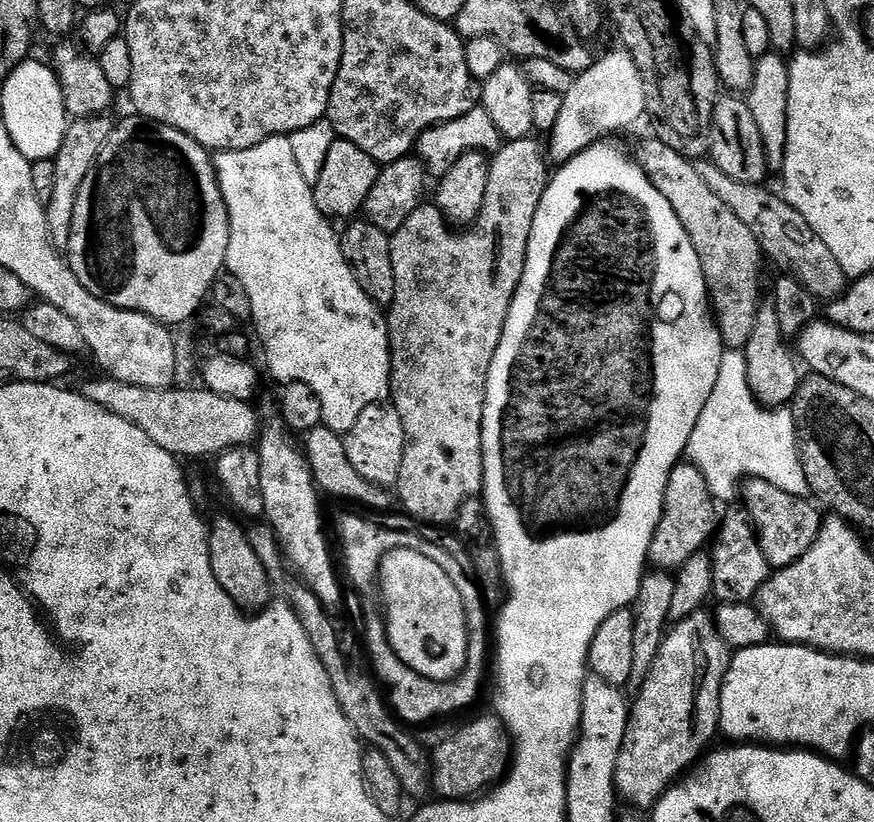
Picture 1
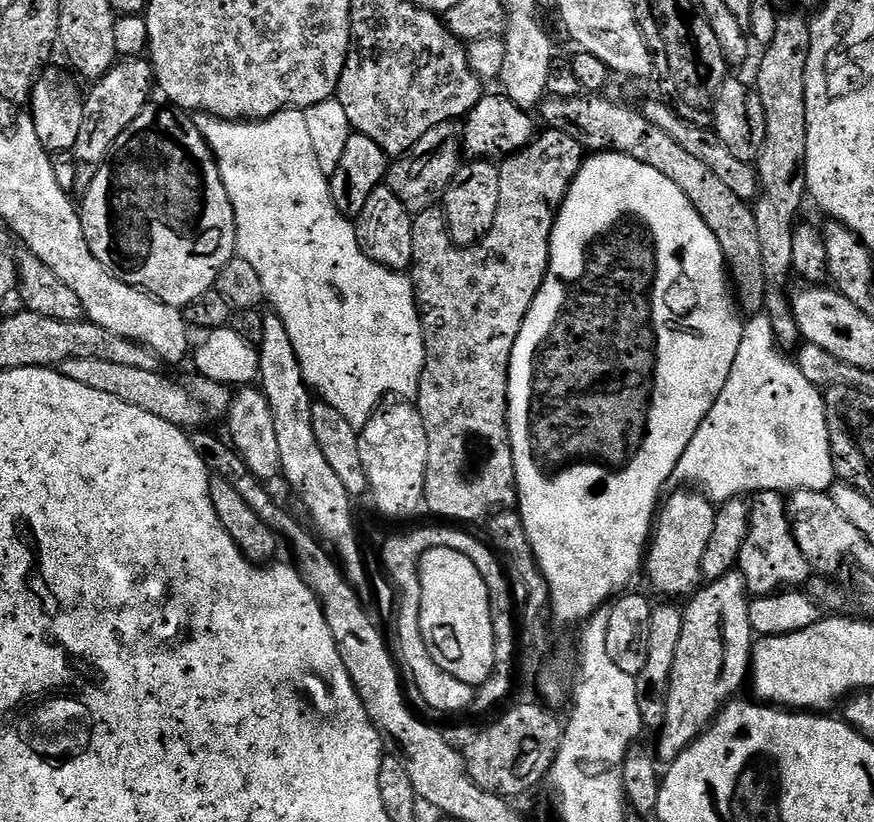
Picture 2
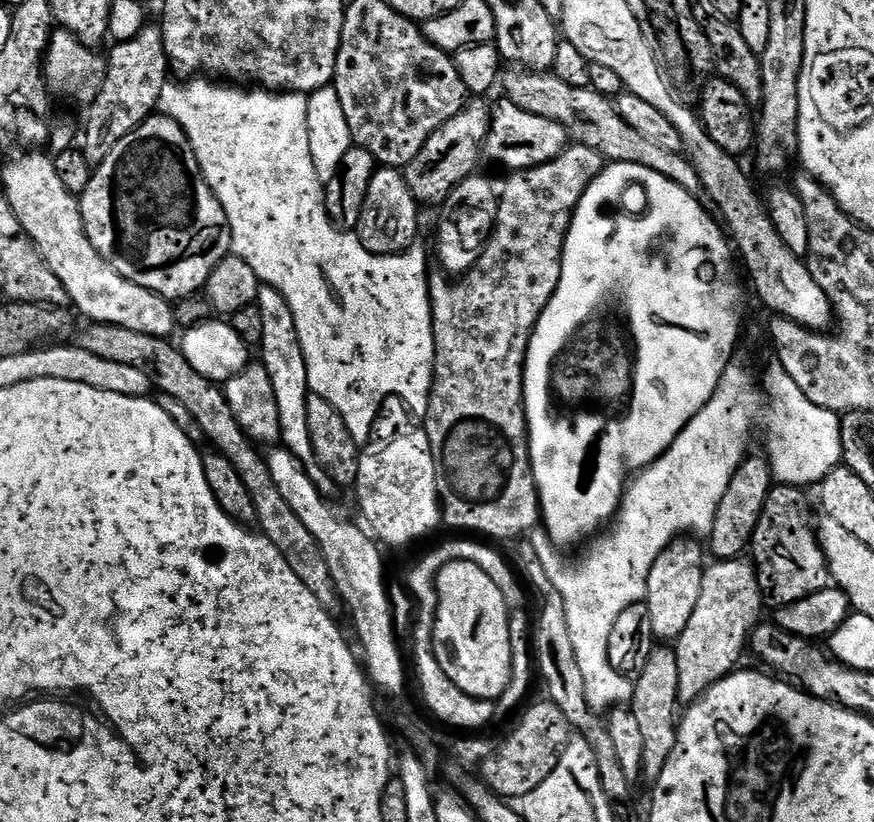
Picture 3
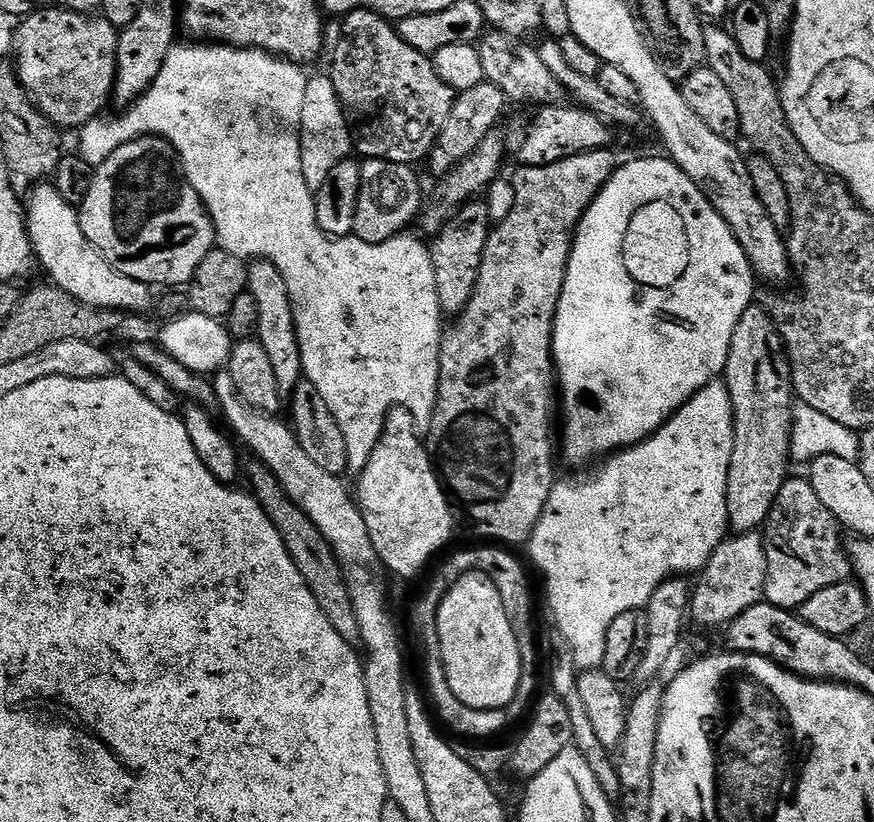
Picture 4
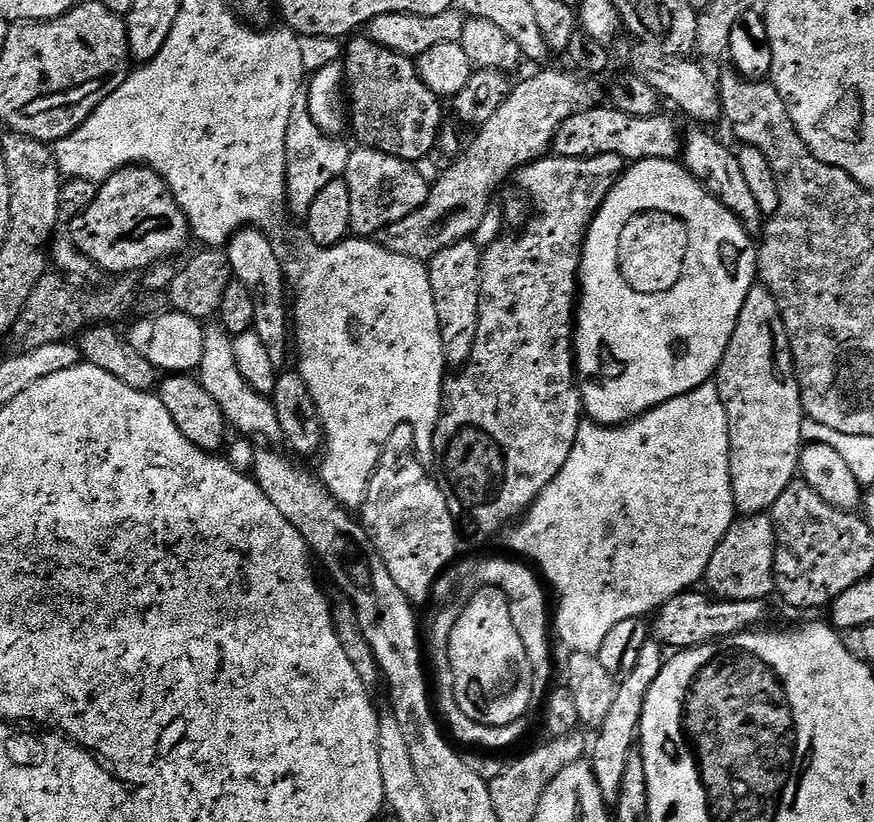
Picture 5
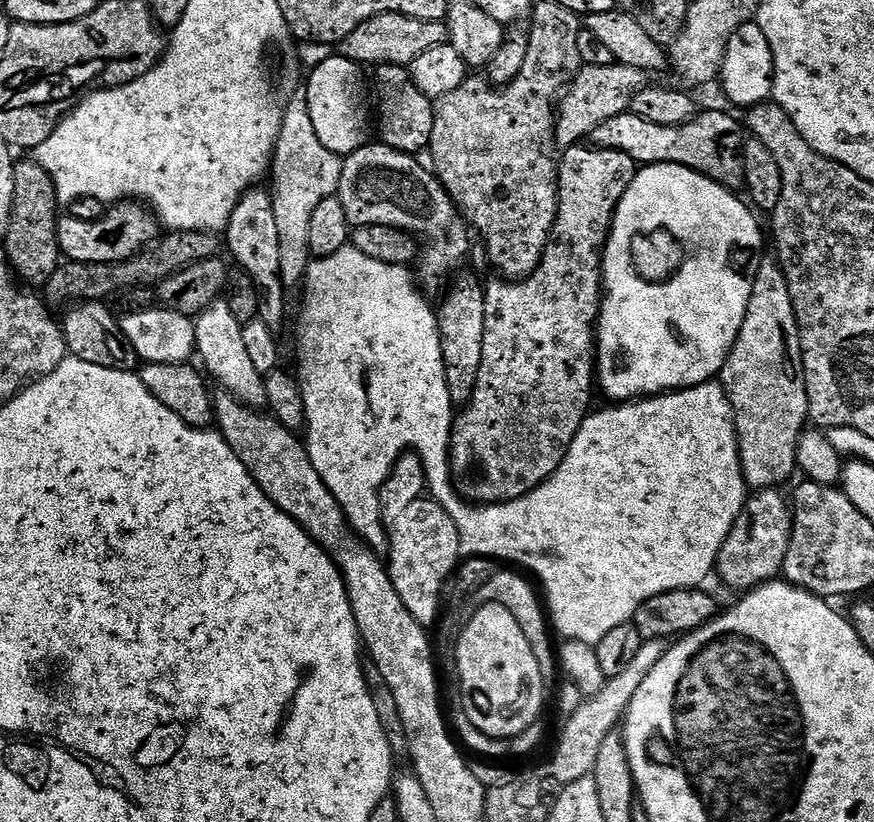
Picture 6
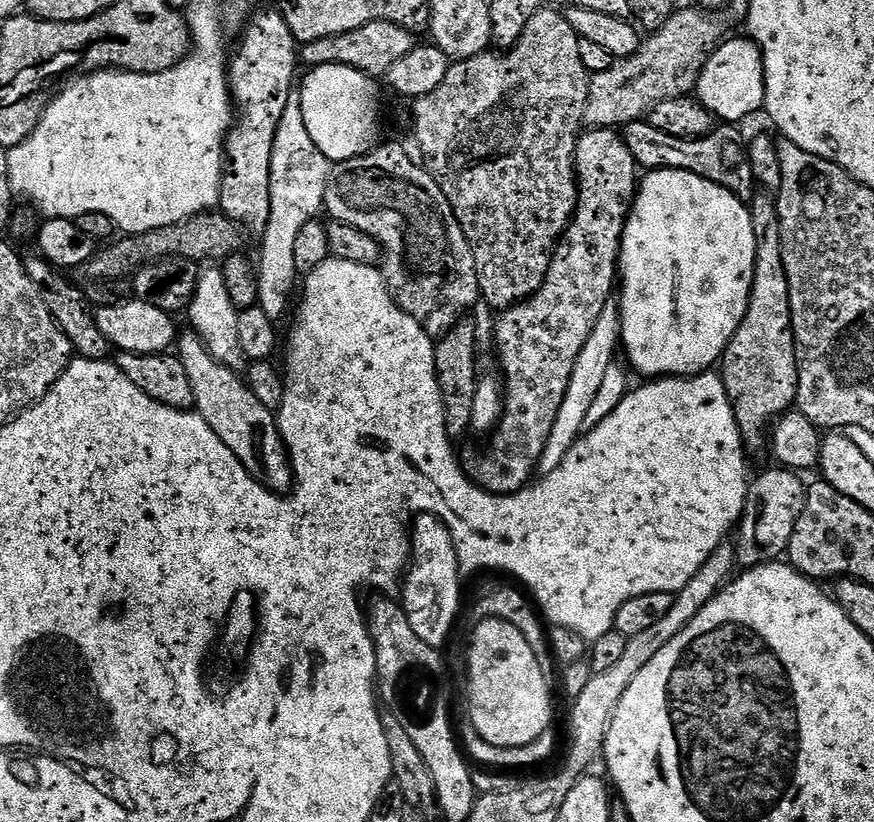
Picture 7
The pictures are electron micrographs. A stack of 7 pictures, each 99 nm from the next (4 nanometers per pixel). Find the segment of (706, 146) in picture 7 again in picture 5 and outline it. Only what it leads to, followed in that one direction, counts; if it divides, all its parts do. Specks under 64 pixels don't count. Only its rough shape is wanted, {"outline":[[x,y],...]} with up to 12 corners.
{"outline":[[611,106],[566,118],[558,156],[676,160],[682,131],[665,114]]}

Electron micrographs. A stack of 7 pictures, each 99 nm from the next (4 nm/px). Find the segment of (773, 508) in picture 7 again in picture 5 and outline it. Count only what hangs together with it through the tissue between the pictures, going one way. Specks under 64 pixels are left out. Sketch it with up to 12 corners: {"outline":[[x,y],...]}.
{"outline":[[771,515],[733,520],[704,575],[718,600],[776,592]]}

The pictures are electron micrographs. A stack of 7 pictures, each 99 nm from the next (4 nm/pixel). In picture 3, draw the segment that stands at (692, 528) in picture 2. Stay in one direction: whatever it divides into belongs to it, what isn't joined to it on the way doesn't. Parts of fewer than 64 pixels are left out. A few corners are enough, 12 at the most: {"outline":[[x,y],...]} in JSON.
{"outline":[[677,538],[650,566],[648,630],[675,642],[706,567],[696,538]]}

